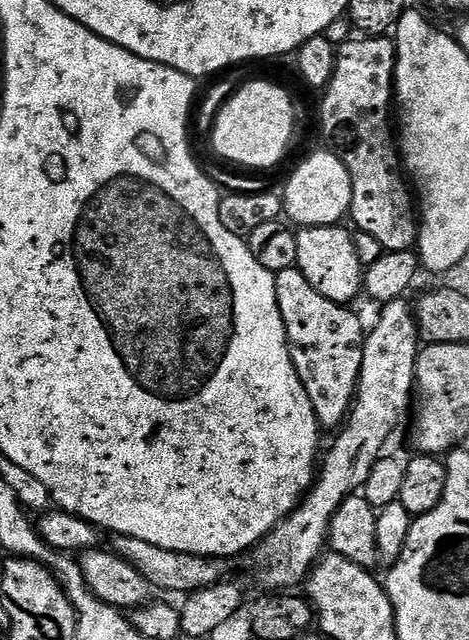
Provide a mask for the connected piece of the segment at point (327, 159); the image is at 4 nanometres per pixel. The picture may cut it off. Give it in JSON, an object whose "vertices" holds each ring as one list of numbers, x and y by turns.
{"vertices":[[332,152,313,154,306,162,297,166,297,171,289,178,283,189,283,210,290,223,298,227,335,226,341,217,349,214,351,204,351,175,341,163,341,159]]}

